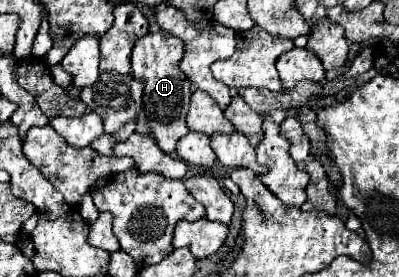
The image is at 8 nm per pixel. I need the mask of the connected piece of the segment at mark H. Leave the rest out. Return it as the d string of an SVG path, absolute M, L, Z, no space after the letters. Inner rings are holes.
M152 25L148 35L138 39L138 43L132 49L132 75L140 81L144 81L144 111L148 115L148 125L152 131L152 137L156 139L158 147L172 155L176 153L176 143L188 133L186 125L186 113L190 105L190 81L186 81L186 75L180 71L178 63L184 53L184 43L162 31L158 25Z

